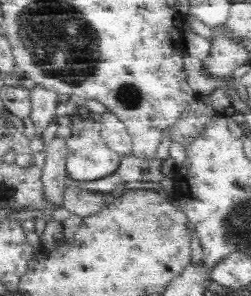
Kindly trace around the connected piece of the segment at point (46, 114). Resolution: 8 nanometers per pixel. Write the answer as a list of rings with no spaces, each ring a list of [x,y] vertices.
[[[35,86],[31,90],[31,119],[35,124],[36,134],[42,140],[42,130],[46,130],[56,117],[58,93],[42,86]]]

